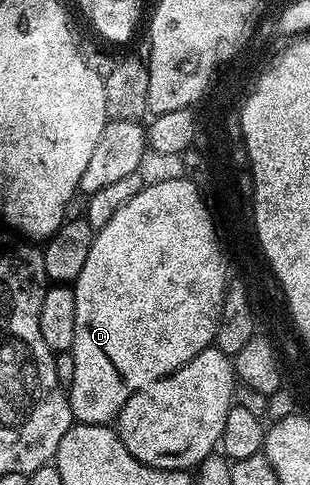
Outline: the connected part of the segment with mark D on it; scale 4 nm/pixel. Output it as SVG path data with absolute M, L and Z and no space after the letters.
M177 176L170 177L167 181L154 181L151 185L150 182L143 184L142 190L132 195L132 199L128 199L128 203L124 203L124 207L120 207L120 211L116 211L116 215L112 215L112 219L108 219L108 223L104 223L104 227L95 232L92 251L88 251L88 260L80 270L80 275L72 282L76 295L76 339L72 350L76 371L68 387L68 396L70 410L79 425L110 425L133 393L148 387L148 383L156 383L156 379L175 373L181 365L200 355L200 351L215 344L227 286L222 275L222 257L218 255L218 245L215 245L215 228L212 227L215 217L206 205L206 198L197 184L185 176Z

